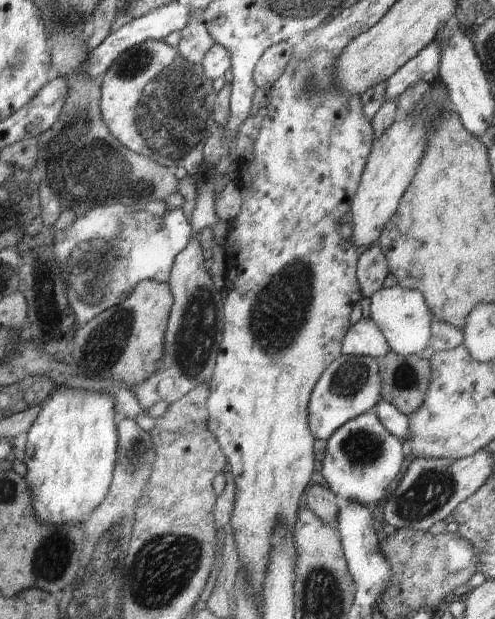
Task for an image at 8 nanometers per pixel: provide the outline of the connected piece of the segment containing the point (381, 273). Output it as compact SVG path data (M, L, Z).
M375 244L370 245L367 251L362 252L357 264L357 279L363 297L379 291L387 274L386 259Z

